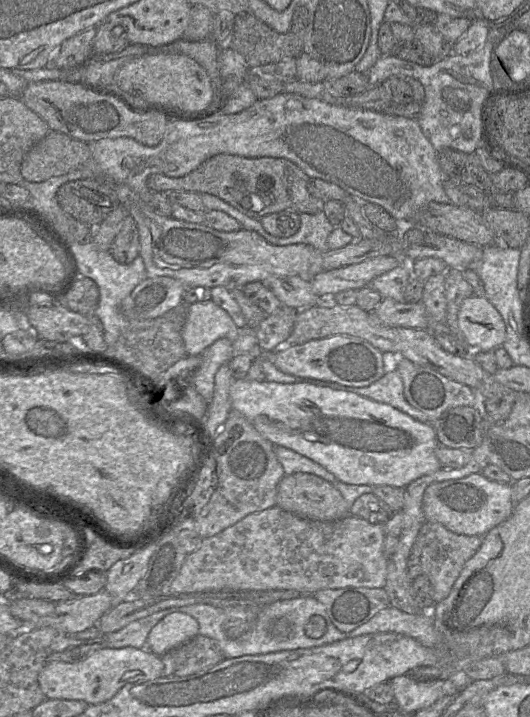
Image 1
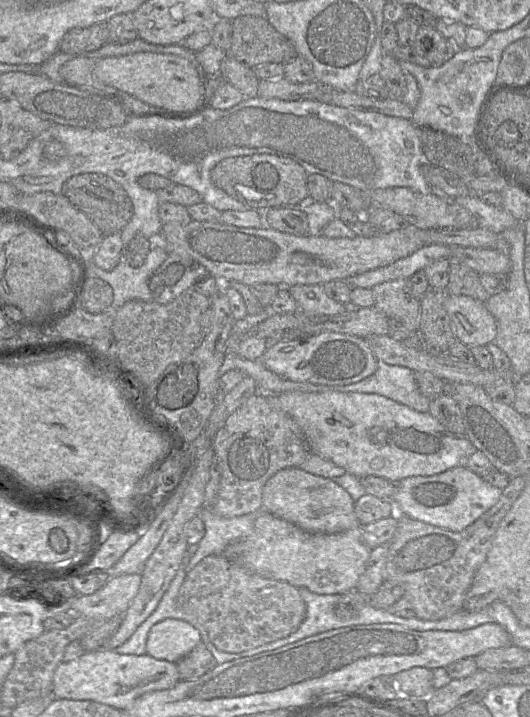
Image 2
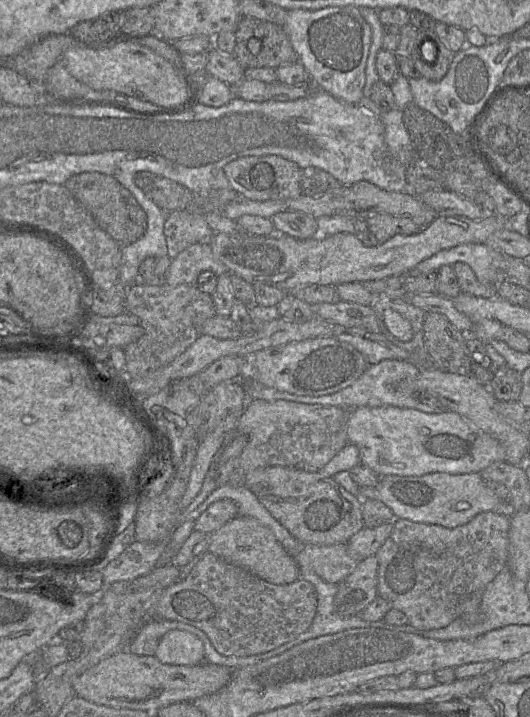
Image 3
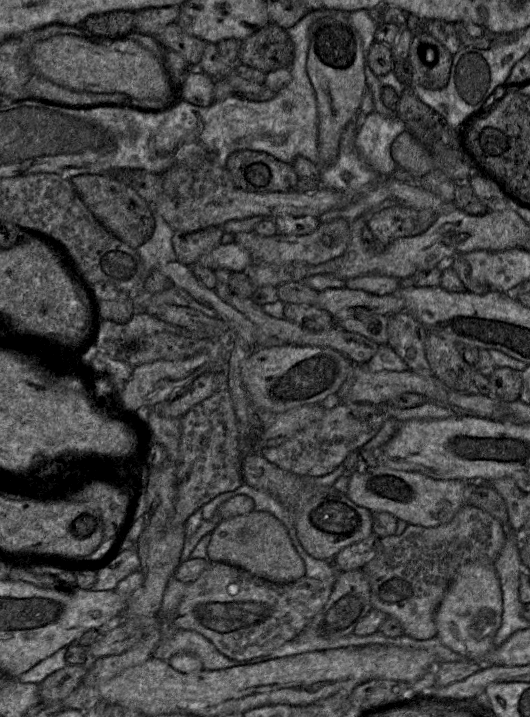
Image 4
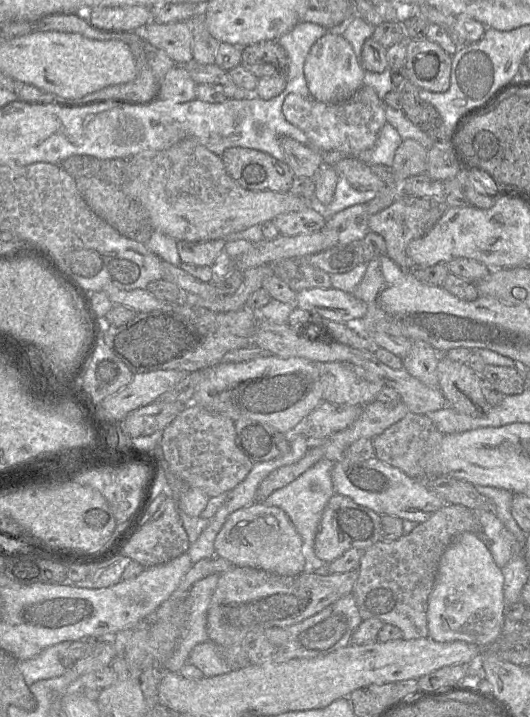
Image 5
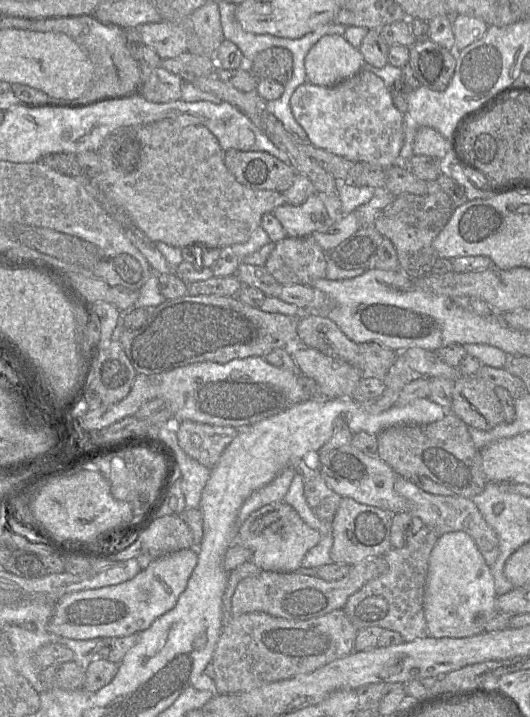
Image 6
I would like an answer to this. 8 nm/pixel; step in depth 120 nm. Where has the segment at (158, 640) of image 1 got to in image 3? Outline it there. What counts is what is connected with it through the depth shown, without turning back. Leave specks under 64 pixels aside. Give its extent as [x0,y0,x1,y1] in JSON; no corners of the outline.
[154,629,205,666]

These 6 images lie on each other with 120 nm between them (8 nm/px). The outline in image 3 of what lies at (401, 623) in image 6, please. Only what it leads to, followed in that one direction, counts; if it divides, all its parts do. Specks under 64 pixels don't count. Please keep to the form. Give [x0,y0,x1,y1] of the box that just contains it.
[376,511,509,630]

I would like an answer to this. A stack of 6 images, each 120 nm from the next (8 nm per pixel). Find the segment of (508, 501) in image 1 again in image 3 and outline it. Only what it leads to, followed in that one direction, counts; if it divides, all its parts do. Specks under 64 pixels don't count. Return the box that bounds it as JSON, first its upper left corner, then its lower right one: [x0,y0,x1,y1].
[360,472,500,528]

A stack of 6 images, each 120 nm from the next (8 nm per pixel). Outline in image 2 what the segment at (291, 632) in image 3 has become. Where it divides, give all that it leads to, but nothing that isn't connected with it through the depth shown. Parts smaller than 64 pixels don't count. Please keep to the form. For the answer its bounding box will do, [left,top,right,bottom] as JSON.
[179,554,306,653]

